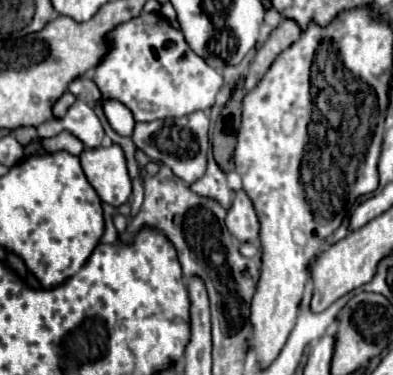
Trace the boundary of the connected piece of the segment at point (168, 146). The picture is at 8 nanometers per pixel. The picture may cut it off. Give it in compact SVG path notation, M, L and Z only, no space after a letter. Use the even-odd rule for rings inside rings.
M193 111L181 119L159 119L159 121L149 121L149 123L137 123L131 139L135 147L145 151L151 159L161 161L163 165L171 167L179 179L193 183L205 173L207 127L209 127L209 117L203 111Z

